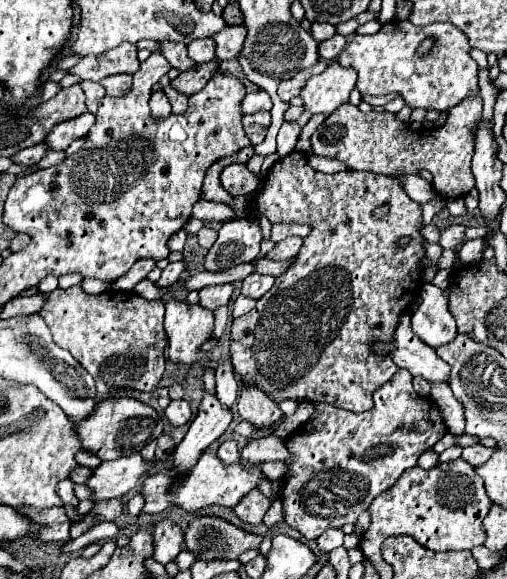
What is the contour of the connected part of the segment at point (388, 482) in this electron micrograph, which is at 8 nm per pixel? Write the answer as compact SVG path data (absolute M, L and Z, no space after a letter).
M397 370L387 384L377 388L377 392L373 392L373 402L375 406L363 414L339 410L331 404L315 404L315 412L309 420L285 440L291 456L285 460L289 470L283 476L283 516L285 522L299 530L307 540L317 540L327 528L341 528L347 522L355 522L381 492L397 482L403 470L413 468L419 456L447 434L437 404L413 390L411 374L405 370Z

